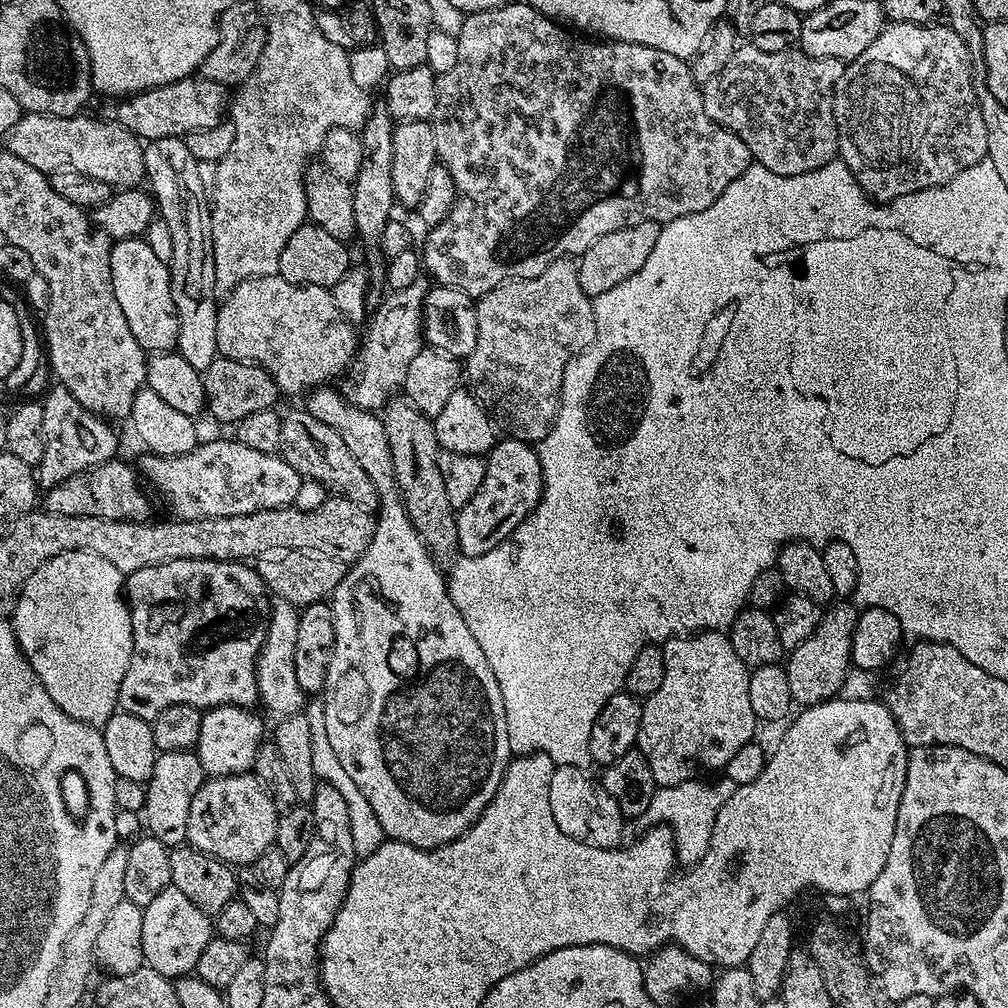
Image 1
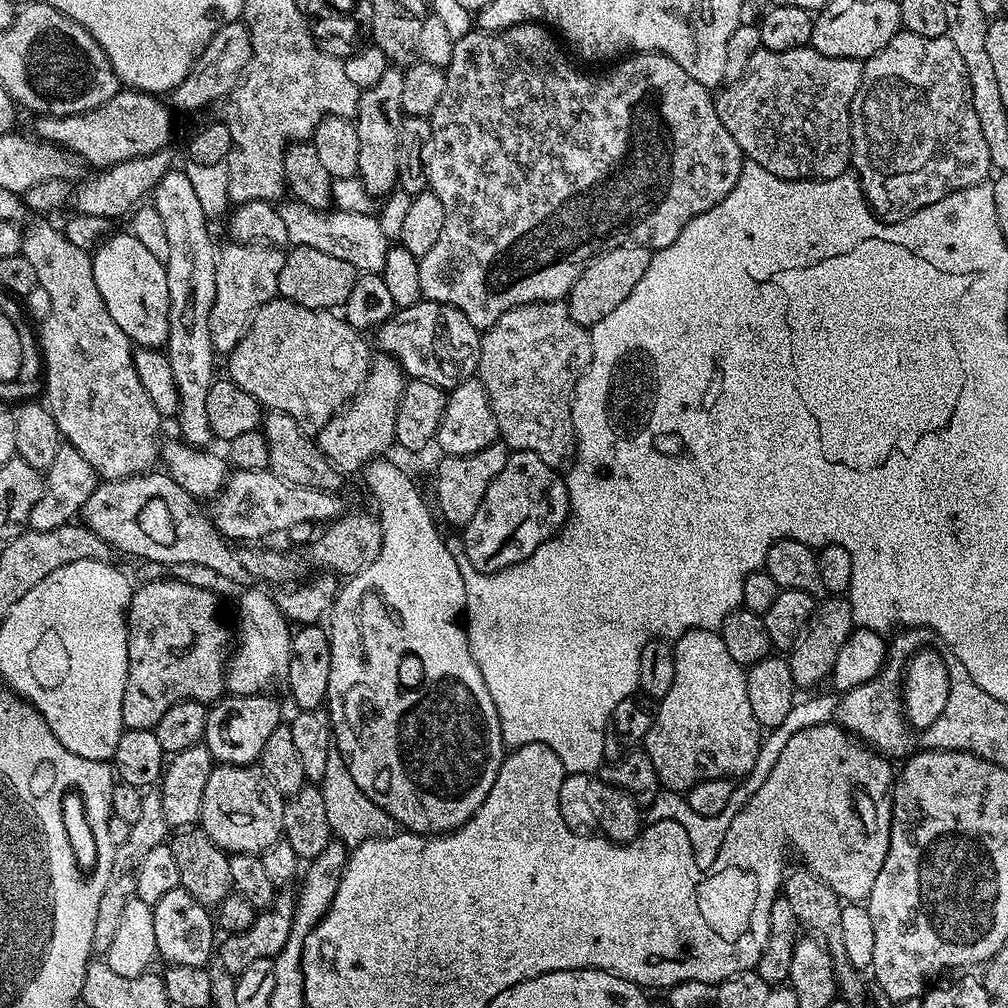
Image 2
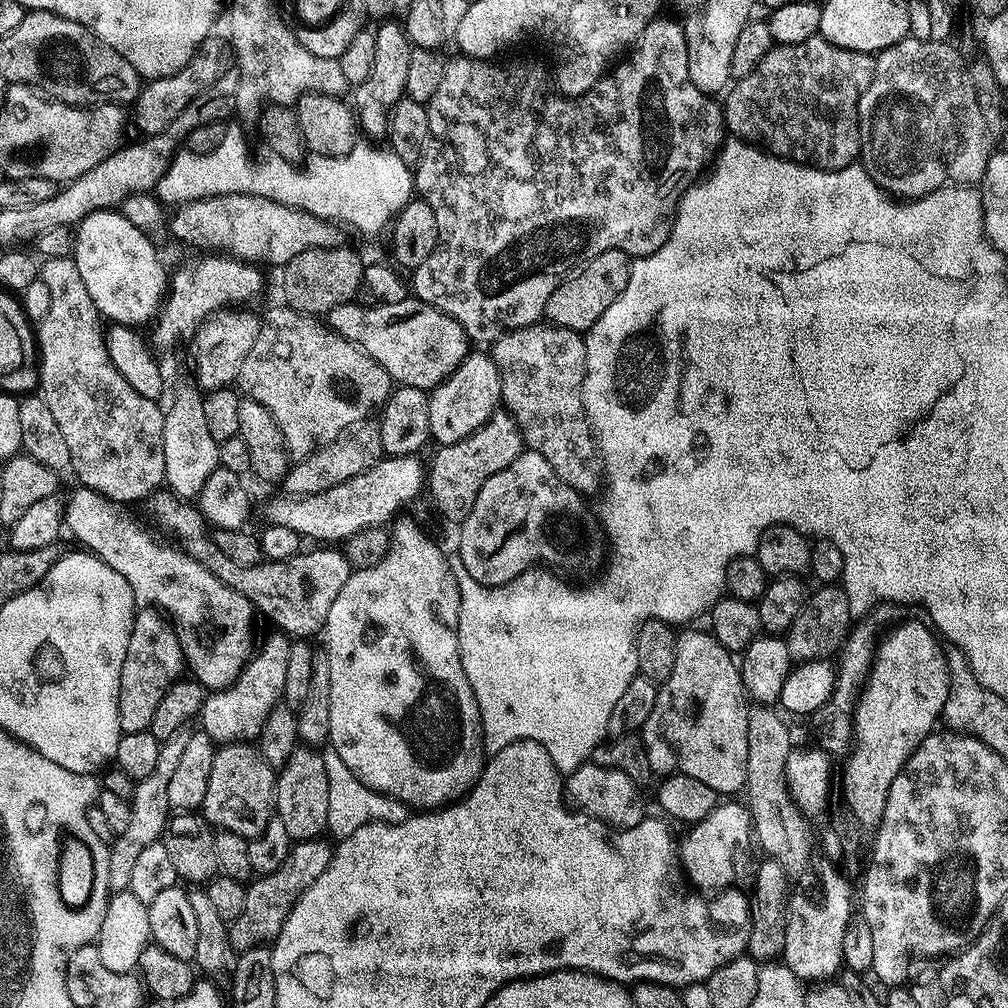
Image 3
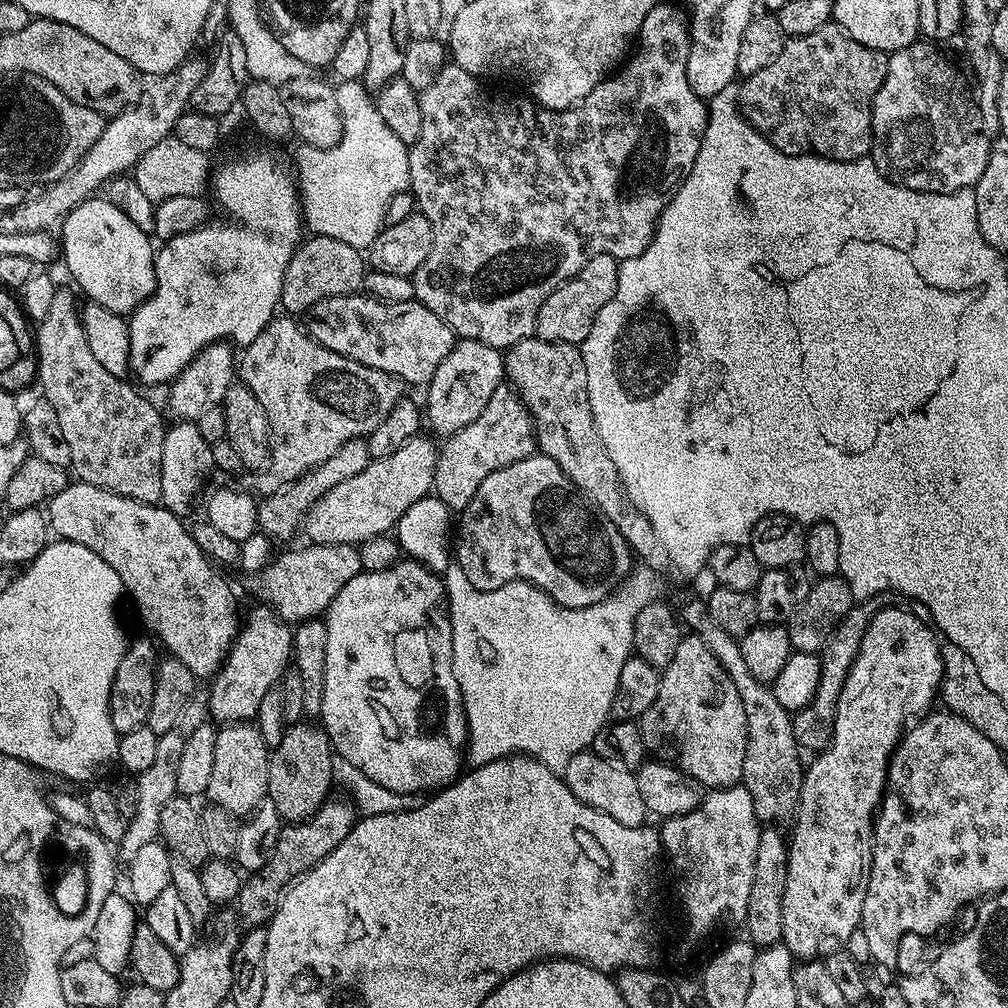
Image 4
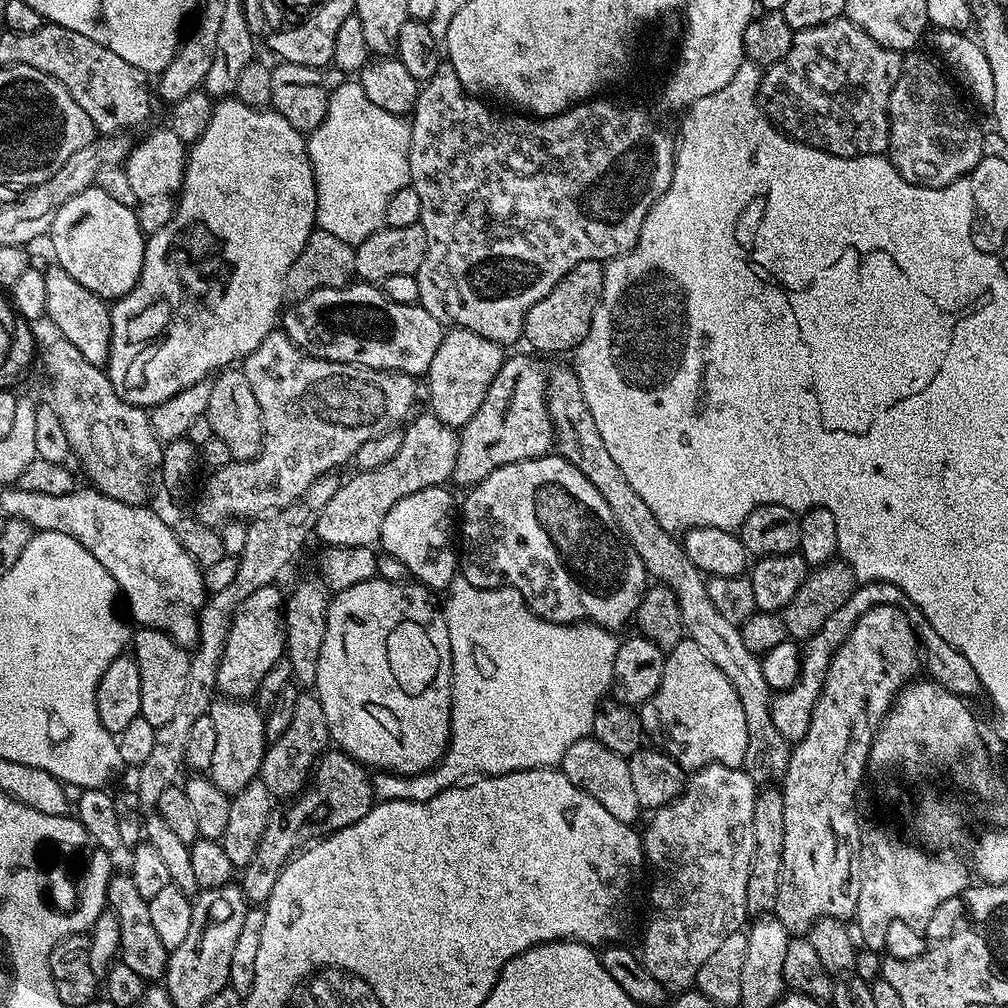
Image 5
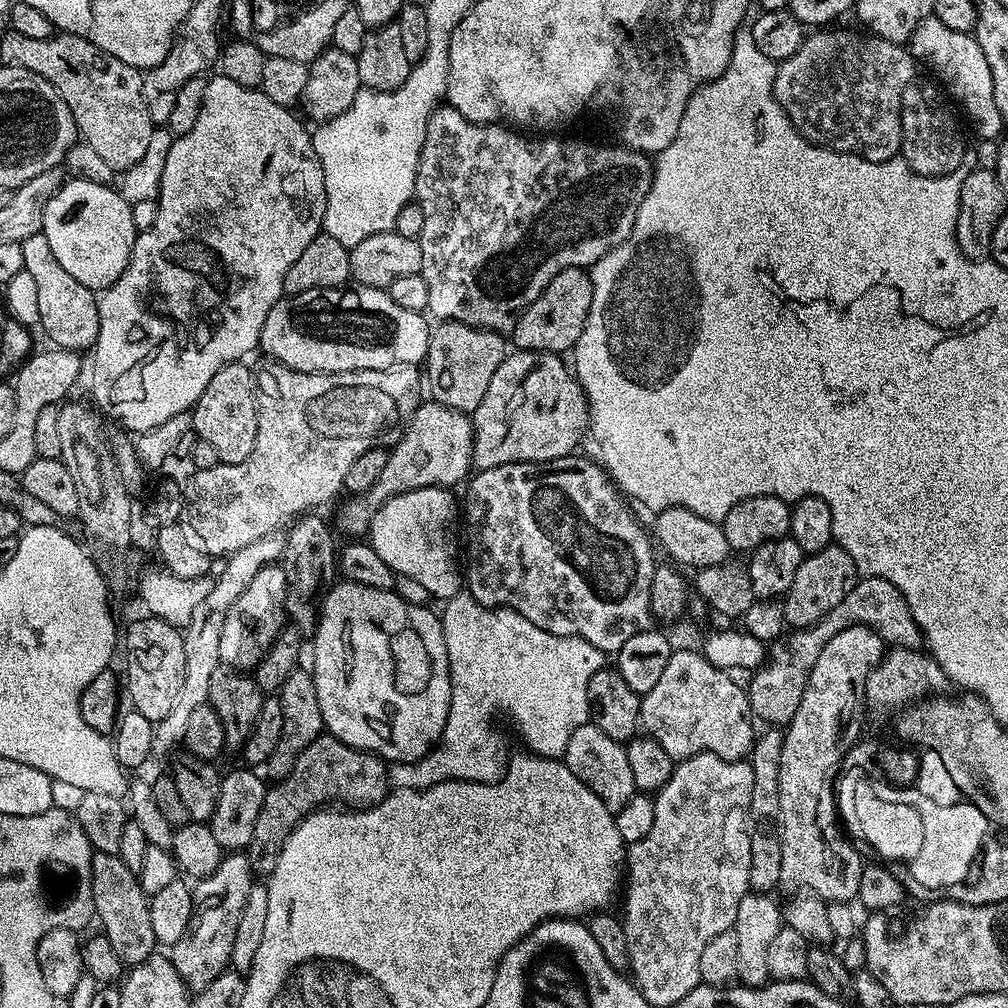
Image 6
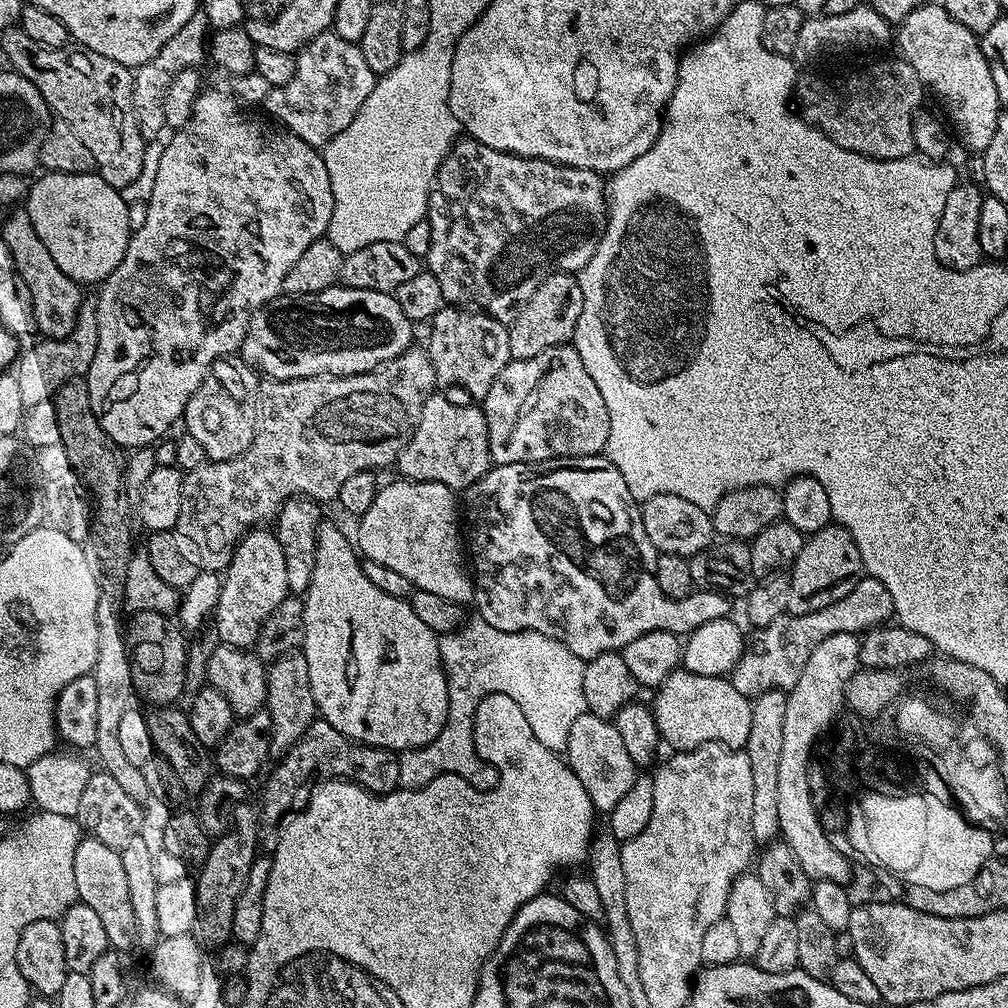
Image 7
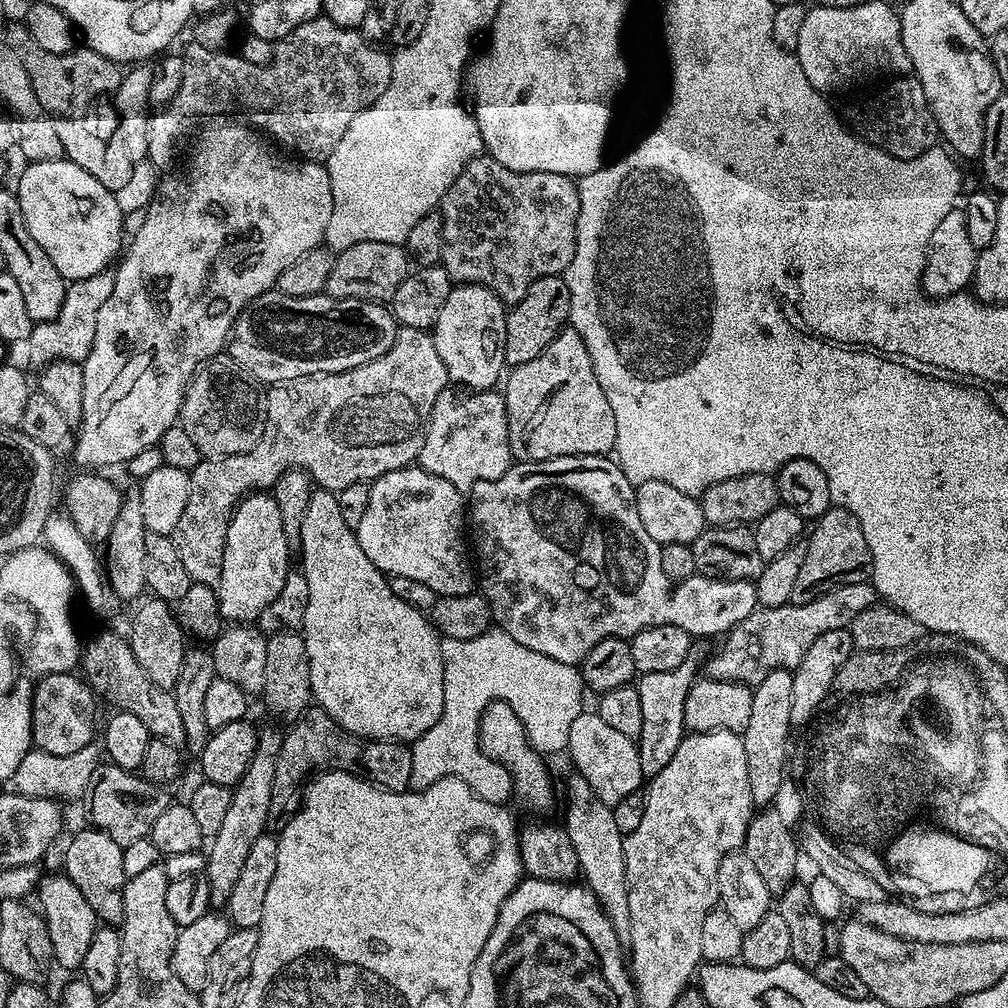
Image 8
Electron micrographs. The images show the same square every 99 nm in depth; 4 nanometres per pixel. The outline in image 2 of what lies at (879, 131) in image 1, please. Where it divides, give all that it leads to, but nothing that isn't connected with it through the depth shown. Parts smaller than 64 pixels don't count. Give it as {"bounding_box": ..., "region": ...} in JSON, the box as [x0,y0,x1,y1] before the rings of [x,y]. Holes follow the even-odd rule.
{"bounding_box":[851,30,993,222],"region":[[[903,30],[897,32],[894,38],[878,54],[874,54],[869,60],[863,61],[862,82],[852,99],[852,162],[851,171],[857,180],[860,181],[860,188],[864,191],[864,199],[868,201],[871,211],[881,219],[888,222],[905,220],[946,198],[951,192],[957,192],[963,188],[969,188],[975,184],[983,184],[989,178],[988,172],[993,171],[990,162],[990,150],[986,150],[986,138],[982,138],[982,125],[978,123],[978,114],[974,114],[974,98],[970,98],[970,78],[966,70],[966,62],[962,62],[962,54],[954,47],[954,42],[950,42],[948,36],[938,38],[922,38],[913,32]]]}

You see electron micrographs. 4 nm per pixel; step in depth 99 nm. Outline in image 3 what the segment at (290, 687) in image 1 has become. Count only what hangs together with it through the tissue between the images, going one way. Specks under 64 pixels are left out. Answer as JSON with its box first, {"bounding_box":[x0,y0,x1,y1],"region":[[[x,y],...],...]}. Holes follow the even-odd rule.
{"bounding_box":[64,486,258,692],"region":[[[83,486],[77,489],[72,498],[67,499],[64,510],[67,531],[72,531],[73,538],[80,543],[77,545],[83,546],[93,556],[106,562],[110,570],[118,570],[118,574],[122,574],[122,578],[130,582],[130,590],[137,602],[167,613],[176,629],[176,637],[180,639],[187,671],[205,690],[217,692],[229,688],[254,655],[252,627],[258,621],[258,613],[252,603],[242,594],[238,594],[238,590],[230,590],[230,586],[214,578],[214,574],[210,574],[210,570],[206,570],[202,562],[190,558],[190,554],[183,552],[180,547],[171,543],[159,544],[150,533],[121,511],[123,509],[119,503],[113,503],[93,489]]]}

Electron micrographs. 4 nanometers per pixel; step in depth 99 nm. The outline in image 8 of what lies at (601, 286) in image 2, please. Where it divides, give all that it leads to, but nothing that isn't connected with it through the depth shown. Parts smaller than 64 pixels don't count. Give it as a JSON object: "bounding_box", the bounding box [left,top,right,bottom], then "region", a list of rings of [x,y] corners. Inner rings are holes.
{"bounding_box":[504,275,570,366],"region":[[[563,275],[543,276],[528,285],[526,294],[517,304],[507,309],[506,342],[504,343],[504,363],[515,366],[522,362],[530,362],[530,358],[538,358],[559,332],[564,331],[570,317],[570,290],[566,286]]]}

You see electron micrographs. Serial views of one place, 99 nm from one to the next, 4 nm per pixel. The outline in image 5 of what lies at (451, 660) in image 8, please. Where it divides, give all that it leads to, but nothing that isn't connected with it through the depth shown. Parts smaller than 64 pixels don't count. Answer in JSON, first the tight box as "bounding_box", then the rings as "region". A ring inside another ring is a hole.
{"bounding_box":[378,574,618,802],"region":[[[457,574],[446,589],[448,601],[442,604],[446,630],[450,634],[450,650],[452,651],[452,733],[448,739],[448,748],[444,751],[444,759],[419,776],[397,776],[394,772],[380,772],[378,787],[384,792],[392,792],[397,798],[406,802],[426,802],[442,790],[459,785],[469,778],[479,774],[481,777],[501,776],[504,772],[521,772],[526,768],[543,768],[559,765],[562,754],[574,746],[574,742],[585,739],[591,733],[594,714],[602,701],[609,695],[612,686],[612,671],[614,670],[614,654],[618,636],[615,631],[601,628],[591,622],[577,622],[574,624],[556,624],[553,620],[544,620],[530,607],[523,592],[511,586],[503,588],[479,588],[466,582],[466,578]]]}

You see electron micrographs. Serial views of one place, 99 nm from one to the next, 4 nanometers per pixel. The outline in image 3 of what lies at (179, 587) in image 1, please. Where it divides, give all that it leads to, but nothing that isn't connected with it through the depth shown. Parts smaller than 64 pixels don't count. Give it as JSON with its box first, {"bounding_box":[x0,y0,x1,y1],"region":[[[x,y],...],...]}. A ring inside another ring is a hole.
{"bounding_box":[118,607,185,733],"region":[[[141,607],[133,619],[130,646],[126,646],[126,658],[122,662],[118,694],[121,733],[149,731],[154,710],[158,710],[158,702],[162,702],[162,694],[166,694],[168,687],[181,679],[185,672],[184,654],[175,627],[156,608]]]}

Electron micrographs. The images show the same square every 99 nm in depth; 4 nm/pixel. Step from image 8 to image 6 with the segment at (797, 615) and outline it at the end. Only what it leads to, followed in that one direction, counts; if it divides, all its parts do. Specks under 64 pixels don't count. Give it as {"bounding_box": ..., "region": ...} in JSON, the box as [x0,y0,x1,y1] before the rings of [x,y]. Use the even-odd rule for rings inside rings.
{"bounding_box":[746,576,925,726],"region":[[[877,576],[857,579],[854,590],[850,590],[850,594],[842,598],[842,602],[838,602],[838,606],[834,606],[830,614],[826,614],[811,628],[798,628],[789,631],[785,640],[771,641],[767,649],[767,659],[760,668],[751,673],[752,681],[746,684],[748,704],[752,707],[753,717],[757,721],[765,720],[763,723],[768,726],[787,726],[794,718],[798,704],[802,702],[806,682],[810,678],[810,672],[814,670],[814,662],[818,662],[818,654],[822,654],[826,642],[830,642],[834,634],[846,630],[852,624],[865,624],[885,642],[901,648],[925,647],[924,633],[914,620],[914,614],[906,598],[902,598],[898,586]]]}

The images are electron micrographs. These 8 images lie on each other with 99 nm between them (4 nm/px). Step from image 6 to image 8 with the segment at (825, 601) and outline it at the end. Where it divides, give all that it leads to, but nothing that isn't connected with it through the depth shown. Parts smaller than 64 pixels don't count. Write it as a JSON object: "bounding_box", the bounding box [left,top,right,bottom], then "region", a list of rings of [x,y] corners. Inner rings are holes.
{"bounding_box":[791,506,871,604],"region":[[[833,506],[820,515],[820,519],[811,525],[807,533],[802,566],[794,582],[791,603],[808,604],[822,593],[839,588],[841,584],[865,583],[871,571],[870,546],[866,546],[866,534],[862,534],[858,518],[844,508]]]}

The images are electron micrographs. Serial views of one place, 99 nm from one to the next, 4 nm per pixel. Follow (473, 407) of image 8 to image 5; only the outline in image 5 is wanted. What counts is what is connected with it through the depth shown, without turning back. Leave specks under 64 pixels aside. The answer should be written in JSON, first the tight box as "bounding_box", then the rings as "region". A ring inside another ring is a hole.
{"bounding_box":[314,414,458,548],"region":[[[431,414],[414,420],[407,425],[409,428],[403,429],[402,446],[398,446],[398,454],[394,454],[390,462],[377,469],[357,471],[357,476],[345,479],[334,498],[326,502],[326,510],[322,510],[314,533],[321,545],[333,548],[375,545],[380,538],[382,522],[386,522],[386,514],[390,514],[394,502],[402,502],[402,498],[418,494],[418,490],[441,487],[451,479],[458,454],[457,433]]]}

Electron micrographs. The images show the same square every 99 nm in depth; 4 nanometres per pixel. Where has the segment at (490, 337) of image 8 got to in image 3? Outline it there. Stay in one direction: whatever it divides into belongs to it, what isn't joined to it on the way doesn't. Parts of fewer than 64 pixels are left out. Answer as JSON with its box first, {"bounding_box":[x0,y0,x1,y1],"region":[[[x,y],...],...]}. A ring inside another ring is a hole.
{"bounding_box":[428,350,501,445],"region":[[[484,350],[469,351],[463,362],[441,384],[431,389],[428,398],[431,439],[437,445],[462,442],[462,438],[482,427],[501,404],[500,375],[491,355]]]}

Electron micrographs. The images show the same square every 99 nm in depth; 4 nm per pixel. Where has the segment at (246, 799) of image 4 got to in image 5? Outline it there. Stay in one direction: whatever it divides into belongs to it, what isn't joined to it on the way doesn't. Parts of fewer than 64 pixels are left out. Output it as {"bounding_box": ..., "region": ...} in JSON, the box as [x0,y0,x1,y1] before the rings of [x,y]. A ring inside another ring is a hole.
{"bounding_box":[206,698,266,794],"region":[[[227,698],[213,699],[208,707],[207,716],[214,722],[216,745],[214,758],[210,762],[206,776],[214,786],[227,794],[240,792],[251,780],[257,779],[262,766],[266,739],[265,713],[257,708],[251,699],[229,700]]]}

